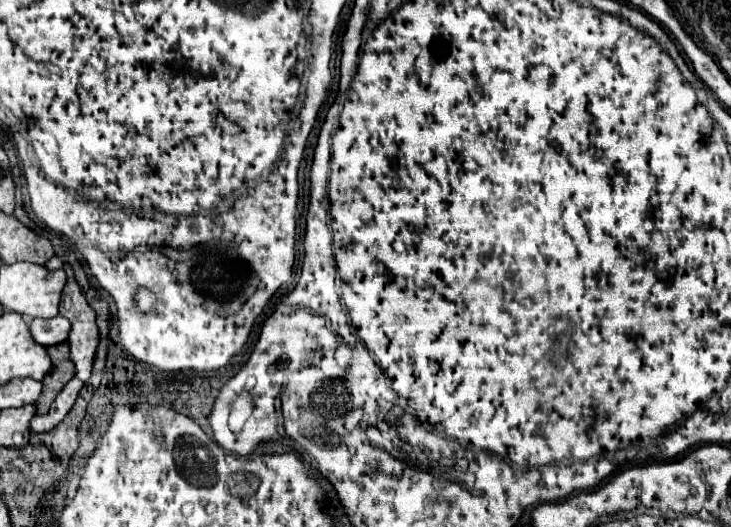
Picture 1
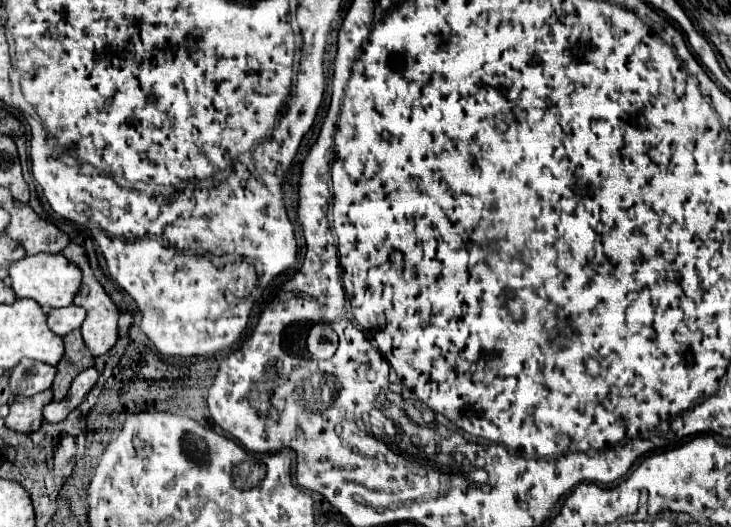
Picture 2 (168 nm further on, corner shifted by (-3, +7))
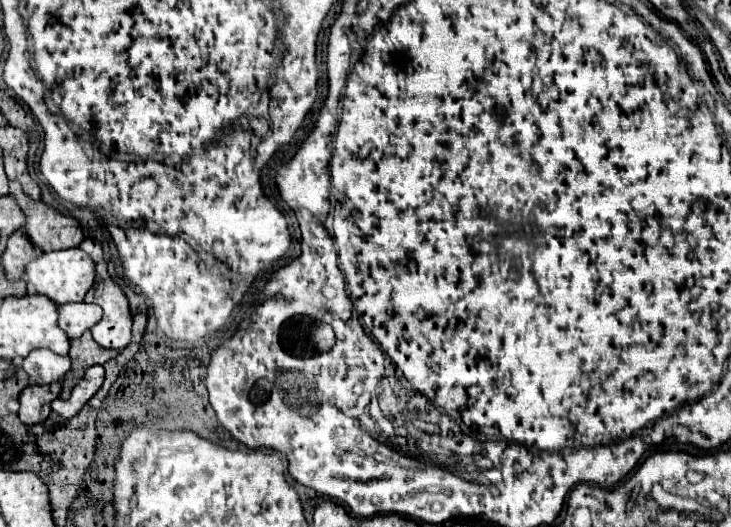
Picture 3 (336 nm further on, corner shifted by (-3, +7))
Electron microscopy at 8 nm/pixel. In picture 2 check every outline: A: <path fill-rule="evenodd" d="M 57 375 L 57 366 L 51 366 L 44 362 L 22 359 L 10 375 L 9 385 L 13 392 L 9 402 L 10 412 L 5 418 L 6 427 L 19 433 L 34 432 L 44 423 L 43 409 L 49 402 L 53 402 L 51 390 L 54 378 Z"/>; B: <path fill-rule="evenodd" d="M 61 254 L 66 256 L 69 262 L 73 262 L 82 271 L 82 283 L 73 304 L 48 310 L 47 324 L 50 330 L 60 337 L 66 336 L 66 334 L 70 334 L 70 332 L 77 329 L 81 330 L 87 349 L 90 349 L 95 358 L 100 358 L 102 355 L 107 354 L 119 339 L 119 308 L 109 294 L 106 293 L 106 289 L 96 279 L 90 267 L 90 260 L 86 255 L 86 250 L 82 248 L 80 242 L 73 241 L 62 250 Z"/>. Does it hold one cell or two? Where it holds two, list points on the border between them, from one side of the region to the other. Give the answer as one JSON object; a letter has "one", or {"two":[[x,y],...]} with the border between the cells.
{"A":{"two":[[50,389],[46,388],[32,395],[15,394],[13,396]]},"B":{"two":[[74,303],[79,304],[86,312],[85,319],[79,329]]}}

